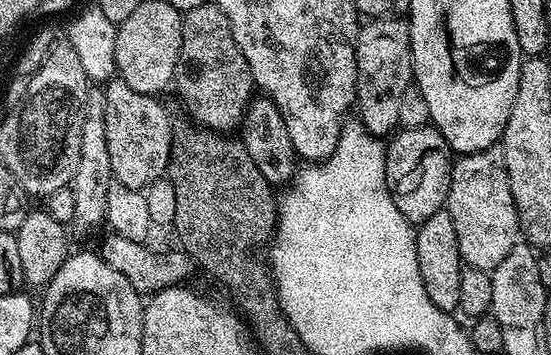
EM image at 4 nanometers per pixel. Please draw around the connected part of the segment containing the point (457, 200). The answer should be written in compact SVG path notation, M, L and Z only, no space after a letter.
M500 144L474 154L460 155L451 172L447 209L459 236L459 252L465 266L492 272L519 245L521 225L507 180L505 150Z

